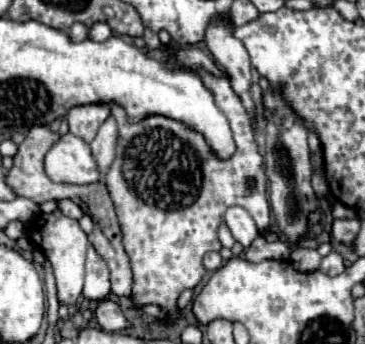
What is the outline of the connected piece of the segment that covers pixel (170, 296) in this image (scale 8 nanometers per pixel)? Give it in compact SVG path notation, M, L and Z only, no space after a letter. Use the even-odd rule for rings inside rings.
M203 69L191 71L201 75L205 87L213 91L217 107L227 115L237 145L235 155L229 161L219 159L201 133L163 115L149 115L145 121L131 123L127 121L125 109L113 103L111 115L119 125L119 143L115 161L105 175L105 185L115 203L123 233L123 247L133 269L133 307L157 305L167 313L167 321L171 323L181 315L177 307L179 295L185 289L193 289L205 275L201 265L203 255L221 249L217 229L223 223L223 213L233 205L245 207L253 215L261 235L267 233L271 223L271 209L265 197L267 175L249 123L249 113L225 75L217 77ZM251 177L253 187L249 187Z

